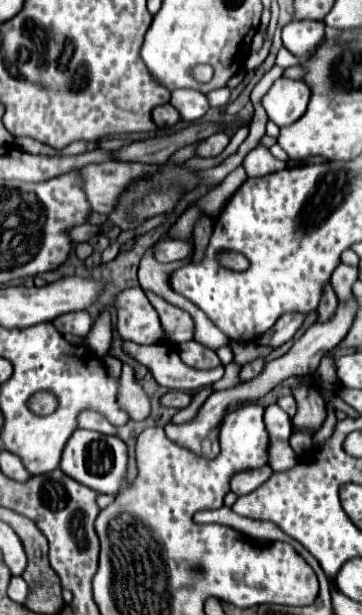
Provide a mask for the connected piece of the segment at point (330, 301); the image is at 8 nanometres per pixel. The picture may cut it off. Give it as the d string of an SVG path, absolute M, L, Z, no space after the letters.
M327 285L323 299L319 303L319 309L317 309L317 313L319 313L317 321L321 321L321 323L329 321L335 315L335 309L337 309L337 297L335 297L335 293L331 293L331 285Z

